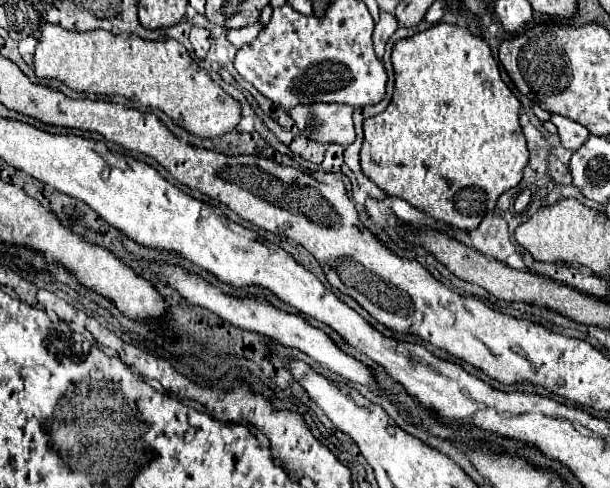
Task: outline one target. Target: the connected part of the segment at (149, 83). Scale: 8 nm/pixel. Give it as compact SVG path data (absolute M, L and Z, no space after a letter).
M47 23L35 51L35 75L39 79L59 79L73 91L121 95L145 107L161 109L175 125L201 139L221 137L235 129L241 119L239 103L173 39L145 41L135 35L113 35L101 29L79 33Z

